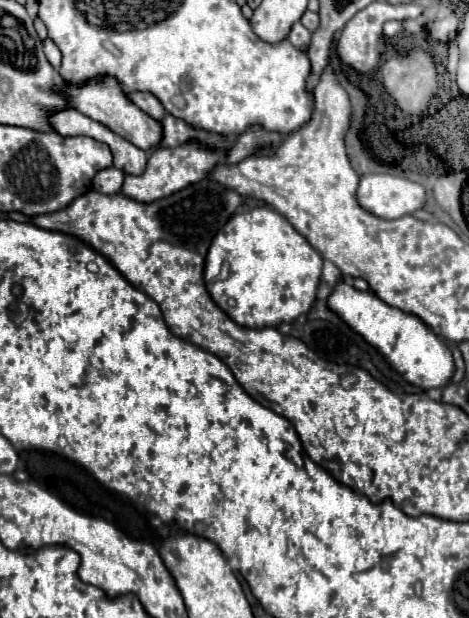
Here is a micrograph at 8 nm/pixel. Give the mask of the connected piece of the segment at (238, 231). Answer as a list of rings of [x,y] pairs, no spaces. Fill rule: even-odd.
[[[256,207],[256,209],[232,215],[228,223],[212,239],[206,261],[204,261],[204,281],[216,305],[224,309],[238,325],[244,325],[250,329],[276,327],[282,321],[290,323],[298,315],[308,313],[308,309],[312,307],[316,299],[320,275],[322,275],[322,255],[286,221],[286,217],[282,217],[270,207]],[[224,261],[230,265],[230,275],[226,281],[214,281]],[[229,300],[235,303],[232,308],[229,306]]]

